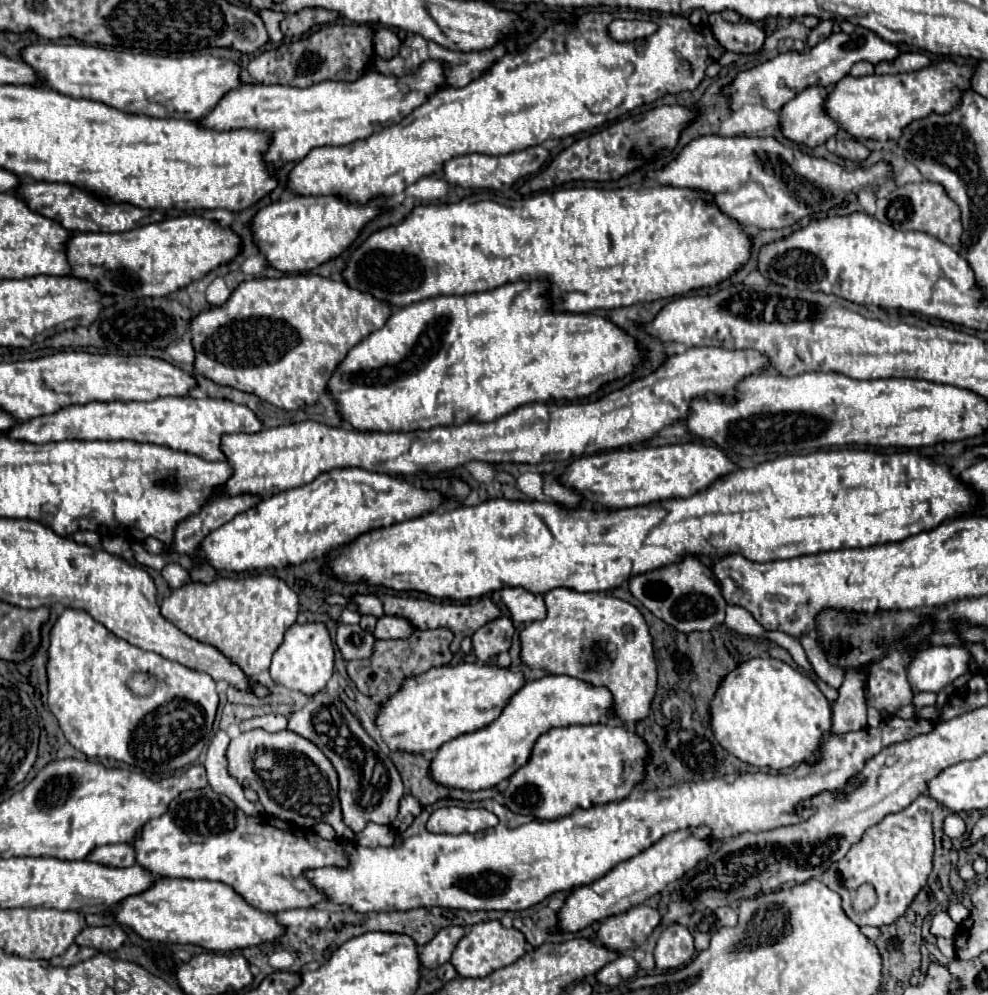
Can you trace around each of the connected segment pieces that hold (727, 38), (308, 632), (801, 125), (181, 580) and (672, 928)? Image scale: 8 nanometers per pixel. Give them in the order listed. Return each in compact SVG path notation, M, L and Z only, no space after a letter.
M718 13L708 15L708 23L712 27L714 37L720 41L720 45L726 51L734 53L756 53L762 49L764 43L764 31L758 29L750 21L740 21L740 23L728 23L724 21Z
M320 623L290 625L290 629L286 629L284 633L282 645L274 651L272 657L272 665L270 665L272 681L280 687L300 691L312 697L326 687L332 673L334 673L334 647L326 627Z
M808 87L788 101L778 115L780 133L788 141L806 147L818 147L826 143L826 139L834 137L838 125L822 107L828 93L830 87Z
M168 563L168 565L164 565L162 577L168 581L168 585L170 585L172 589L178 589L180 585L186 585L186 583L192 581L192 579L190 579L190 573L188 573L182 565L178 565L178 563Z
M678 923L668 925L656 941L656 949L654 949L656 967L662 971L684 967L692 961L694 953L696 953L694 939L690 931Z

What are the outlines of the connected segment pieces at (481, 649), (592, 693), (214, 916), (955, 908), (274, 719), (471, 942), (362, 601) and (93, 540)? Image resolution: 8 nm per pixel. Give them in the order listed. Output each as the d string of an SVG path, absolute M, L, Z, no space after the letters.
M502 615L498 619L482 625L472 635L472 651L482 663L490 661L498 653L510 649L512 635L514 635L514 625L506 615Z
M546 675L542 679L534 679L522 685L514 697L506 703L506 709L486 727L474 731L474 733L464 733L462 737L456 737L454 741L446 741L436 755L430 761L430 777L438 781L440 785L446 785L448 789L468 789L468 791L480 791L480 789L490 789L502 781L506 781L516 769L526 765L534 741L546 733L552 727L568 727L568 725L584 725L584 723L606 723L612 719L612 697L606 687L592 687L580 679L566 677L566 675Z
M158 877L146 893L138 897L126 897L118 909L110 915L120 923L130 927L142 939L156 943L192 943L206 951L234 951L260 945L264 941L274 941L284 933L284 927L268 913L250 907L232 887L206 881L206 879L174 879Z
M956 903L948 907L948 915L950 915L952 921L962 923L962 921L965 921L969 917L970 911L961 903Z
M268 713L268 715L252 717L252 719L244 721L244 723L240 723L240 731L250 731L250 729L254 729L254 727L260 727L260 729L264 729L264 731L274 733L274 731L286 729L286 725L288 725L288 719L286 719L284 715L272 715L272 713Z
M500 921L476 923L476 925L472 925L470 933L466 933L458 941L450 963L456 967L458 975L462 975L462 977L486 977L494 969L506 967L506 965L514 963L516 959L520 959L526 953L524 943L526 943L526 939L518 929L514 929L514 927L506 929L506 927L502 927Z
M352 595L350 601L356 603L360 615L374 615L374 617L382 617L384 615L382 601L376 595Z
M78 531L72 539L76 543L84 543L84 545L90 545L90 547L100 545L100 535L98 533L92 533L92 531Z

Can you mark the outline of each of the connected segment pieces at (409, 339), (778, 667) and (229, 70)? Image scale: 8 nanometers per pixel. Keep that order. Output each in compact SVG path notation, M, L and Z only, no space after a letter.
M516 281L508 283L502 287L496 287L492 291L482 291L482 293L468 293L468 295L440 295L432 299L424 299L418 303L412 303L408 307L400 307L398 311L392 311L388 317L386 325L378 331L372 331L368 337L364 337L358 345L354 345L344 361L334 369L330 375L330 381L326 385L328 395L336 401L336 409L342 417L344 423L350 423L352 429L358 429L360 433L390 433L390 431L400 431L408 433L414 429L432 429L438 425L460 425L466 421L494 421L526 403L532 401L556 401L556 399L578 399L578 397L588 397L596 389L600 389L604 383L624 377L634 371L634 367L642 361L642 353L634 339L620 331L614 323L600 315L576 315L576 313L552 313L550 311L550 301L546 299L548 283L546 281Z
M754 657L732 669L710 701L710 729L734 757L756 765L784 769L802 761L814 763L822 737L832 725L830 701L800 671L772 657Z
M28 45L20 51L20 61L30 65L38 77L42 87L54 89L68 97L82 97L106 103L114 109L120 109L130 115L146 115L158 119L184 119L184 121L198 121L202 119L214 105L226 95L230 89L236 89L240 81L240 67L228 59L216 59L212 55L196 55L196 57L154 57L154 55L132 55L126 51L114 51L104 47L92 45Z

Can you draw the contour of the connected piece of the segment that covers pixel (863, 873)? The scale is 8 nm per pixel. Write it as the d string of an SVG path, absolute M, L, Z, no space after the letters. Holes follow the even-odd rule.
M922 795L916 801L912 801L910 807L906 807L900 813L892 813L888 817L884 817L878 825L866 829L866 833L862 835L862 839L850 847L850 851L846 853L846 857L842 861L836 861L826 875L826 885L836 891L842 897L842 909L844 913L858 925L888 925L892 921L896 921L898 915L904 915L904 911L908 909L908 905L912 903L912 899L916 897L916 893L926 885L926 879L932 871L932 855L934 855L934 831L932 831L932 811L938 807L938 803L928 797ZM862 883L870 883L874 885L876 893L878 893L878 901L872 909L864 911L864 913L856 913L852 909L852 899L856 893L856 887Z

